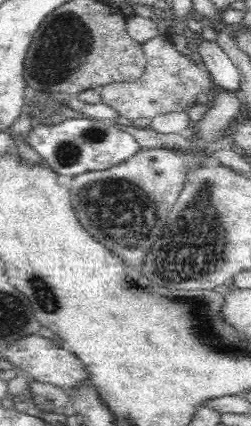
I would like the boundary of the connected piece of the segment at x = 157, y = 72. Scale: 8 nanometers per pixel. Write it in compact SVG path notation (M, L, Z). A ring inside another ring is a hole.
M161 35L148 40L142 44L142 49L146 56L146 68L141 76L133 80L109 82L100 87L103 101L120 110L121 120L127 118L135 123L146 123L159 114L187 112L187 106L195 104L200 91L210 95L213 88L210 74L202 66L191 62L189 54L179 53L170 38Z

